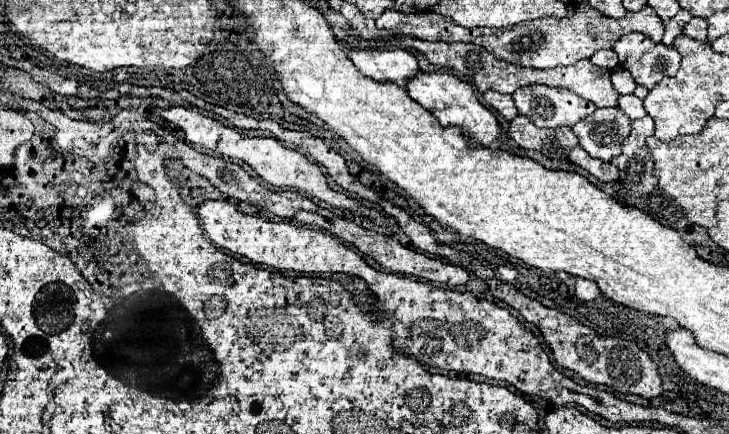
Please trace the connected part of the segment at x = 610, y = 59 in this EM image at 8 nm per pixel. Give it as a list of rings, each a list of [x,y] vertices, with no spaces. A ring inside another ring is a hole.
[[[610,49],[610,51],[598,51],[596,55],[590,57],[590,61],[592,61],[594,65],[598,65],[598,67],[608,69],[608,71],[612,71],[612,69],[618,67],[618,59],[616,59],[616,53],[614,53],[612,49]]]

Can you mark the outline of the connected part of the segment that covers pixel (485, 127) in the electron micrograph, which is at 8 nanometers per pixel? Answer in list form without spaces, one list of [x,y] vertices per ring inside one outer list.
[[[418,73],[408,85],[406,85],[408,95],[418,101],[424,109],[428,109],[440,125],[456,125],[462,129],[462,133],[468,139],[470,147],[494,147],[494,143],[500,137],[500,125],[498,119],[490,109],[486,109],[474,95],[474,87],[466,81],[456,79],[454,75],[448,73]]]

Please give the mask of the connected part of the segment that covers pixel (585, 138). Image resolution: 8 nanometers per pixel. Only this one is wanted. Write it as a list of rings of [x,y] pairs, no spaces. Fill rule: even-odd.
[[[596,109],[590,117],[578,121],[572,131],[580,141],[580,147],[596,159],[610,161],[620,153],[622,141],[630,133],[630,119],[618,109]]]

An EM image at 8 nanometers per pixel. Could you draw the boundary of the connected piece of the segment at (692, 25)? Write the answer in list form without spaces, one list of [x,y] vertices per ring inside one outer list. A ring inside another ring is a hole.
[[[692,17],[692,19],[690,19],[690,23],[682,29],[682,33],[684,33],[686,37],[698,39],[698,41],[706,41],[706,19]]]

